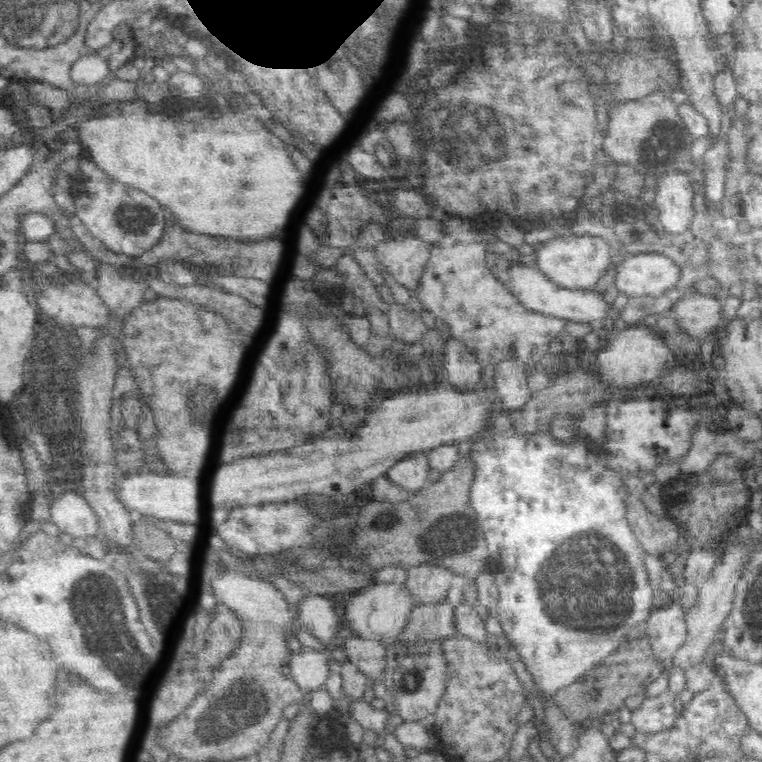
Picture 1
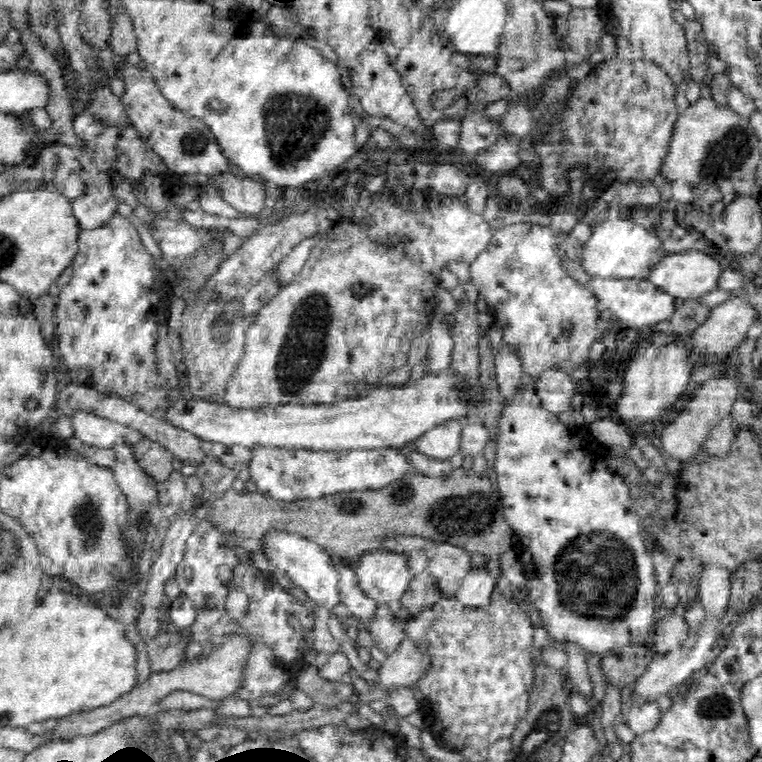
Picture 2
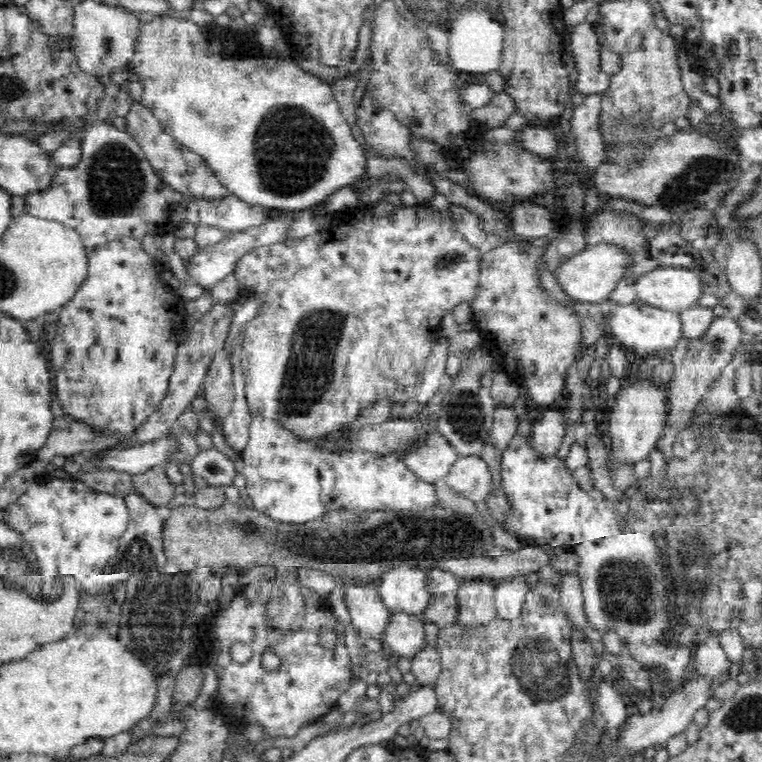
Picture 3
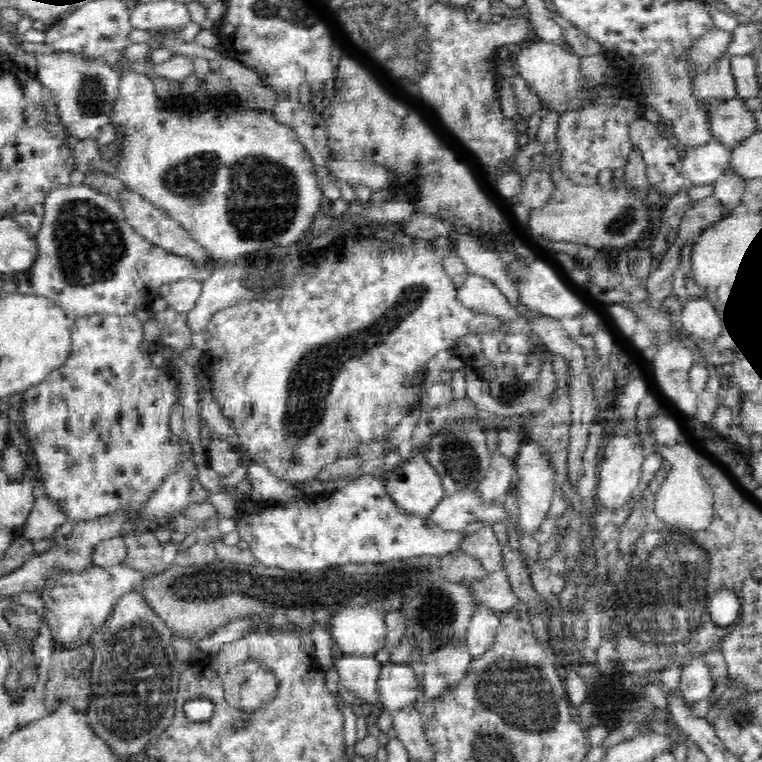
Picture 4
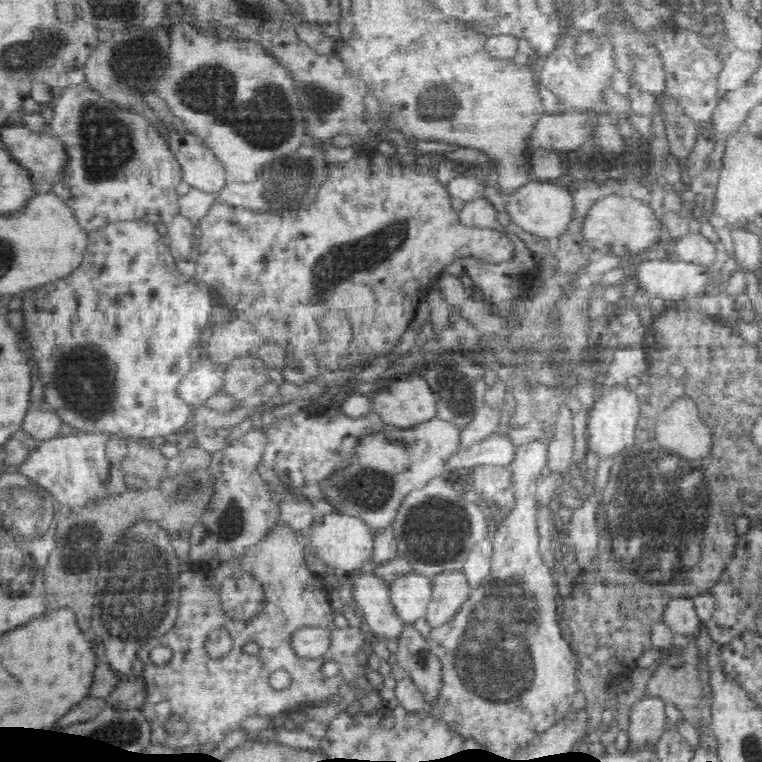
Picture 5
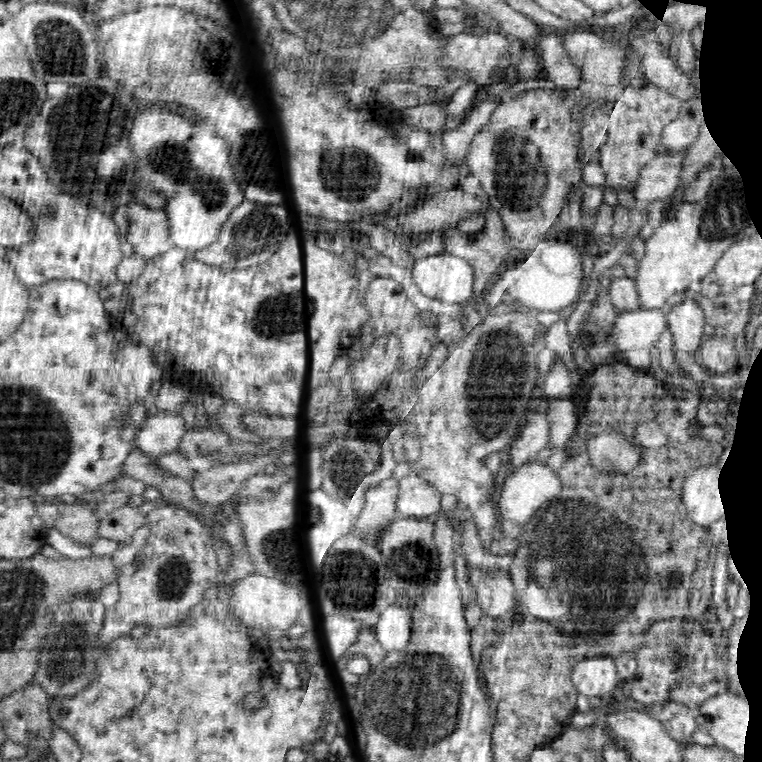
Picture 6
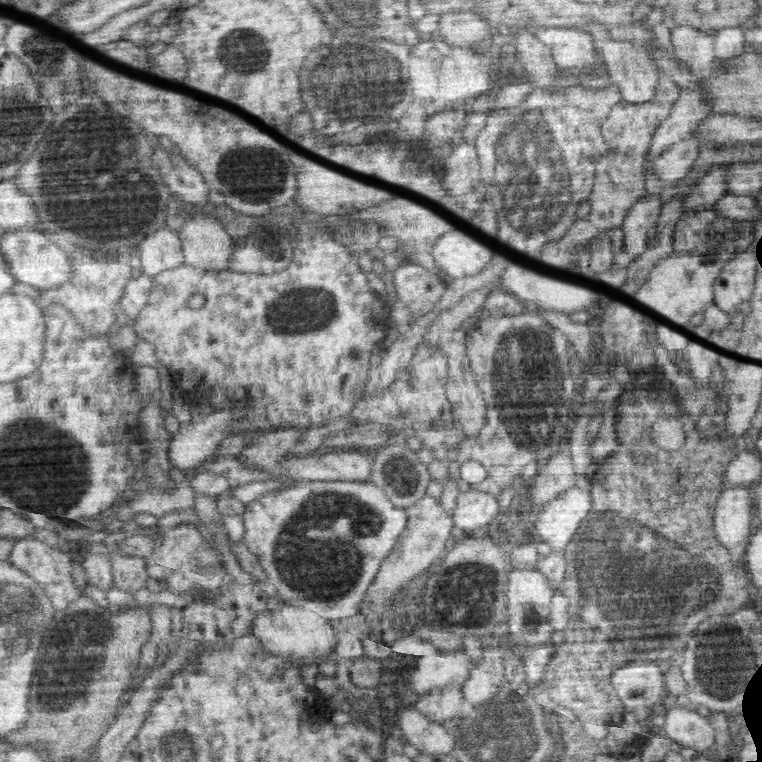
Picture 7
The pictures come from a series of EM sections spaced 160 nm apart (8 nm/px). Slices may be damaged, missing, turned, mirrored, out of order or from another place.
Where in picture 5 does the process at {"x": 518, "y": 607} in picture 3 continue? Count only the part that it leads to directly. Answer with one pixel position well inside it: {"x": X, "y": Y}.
{"x": 478, "y": 567}

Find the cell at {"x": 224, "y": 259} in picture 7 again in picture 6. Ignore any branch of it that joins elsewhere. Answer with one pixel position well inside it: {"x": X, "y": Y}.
{"x": 177, "y": 155}

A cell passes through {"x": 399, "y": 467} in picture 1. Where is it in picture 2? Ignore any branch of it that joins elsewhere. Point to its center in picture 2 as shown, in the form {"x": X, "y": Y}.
{"x": 443, "y": 442}

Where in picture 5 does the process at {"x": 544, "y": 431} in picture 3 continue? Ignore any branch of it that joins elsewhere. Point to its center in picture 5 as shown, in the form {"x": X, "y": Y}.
{"x": 507, "y": 675}

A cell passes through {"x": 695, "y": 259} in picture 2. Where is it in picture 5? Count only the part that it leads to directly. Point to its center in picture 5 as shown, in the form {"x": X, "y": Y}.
{"x": 618, "y": 225}

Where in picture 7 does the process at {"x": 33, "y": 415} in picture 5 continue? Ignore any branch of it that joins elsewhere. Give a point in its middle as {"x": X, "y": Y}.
{"x": 5, "y": 524}

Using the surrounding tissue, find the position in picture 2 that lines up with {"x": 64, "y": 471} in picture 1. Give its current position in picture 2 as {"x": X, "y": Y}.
{"x": 80, "y": 373}

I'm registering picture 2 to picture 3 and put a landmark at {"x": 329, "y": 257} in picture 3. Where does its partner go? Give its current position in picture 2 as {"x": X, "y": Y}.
{"x": 331, "y": 240}

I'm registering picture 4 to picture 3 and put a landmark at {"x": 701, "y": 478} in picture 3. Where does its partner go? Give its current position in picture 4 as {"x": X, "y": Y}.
{"x": 701, "y": 479}

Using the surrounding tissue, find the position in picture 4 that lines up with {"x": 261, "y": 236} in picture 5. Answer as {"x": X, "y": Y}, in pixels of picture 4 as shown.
{"x": 253, "y": 329}

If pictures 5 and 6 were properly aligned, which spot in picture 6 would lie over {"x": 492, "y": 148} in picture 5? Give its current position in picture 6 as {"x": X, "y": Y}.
{"x": 411, "y": 216}

